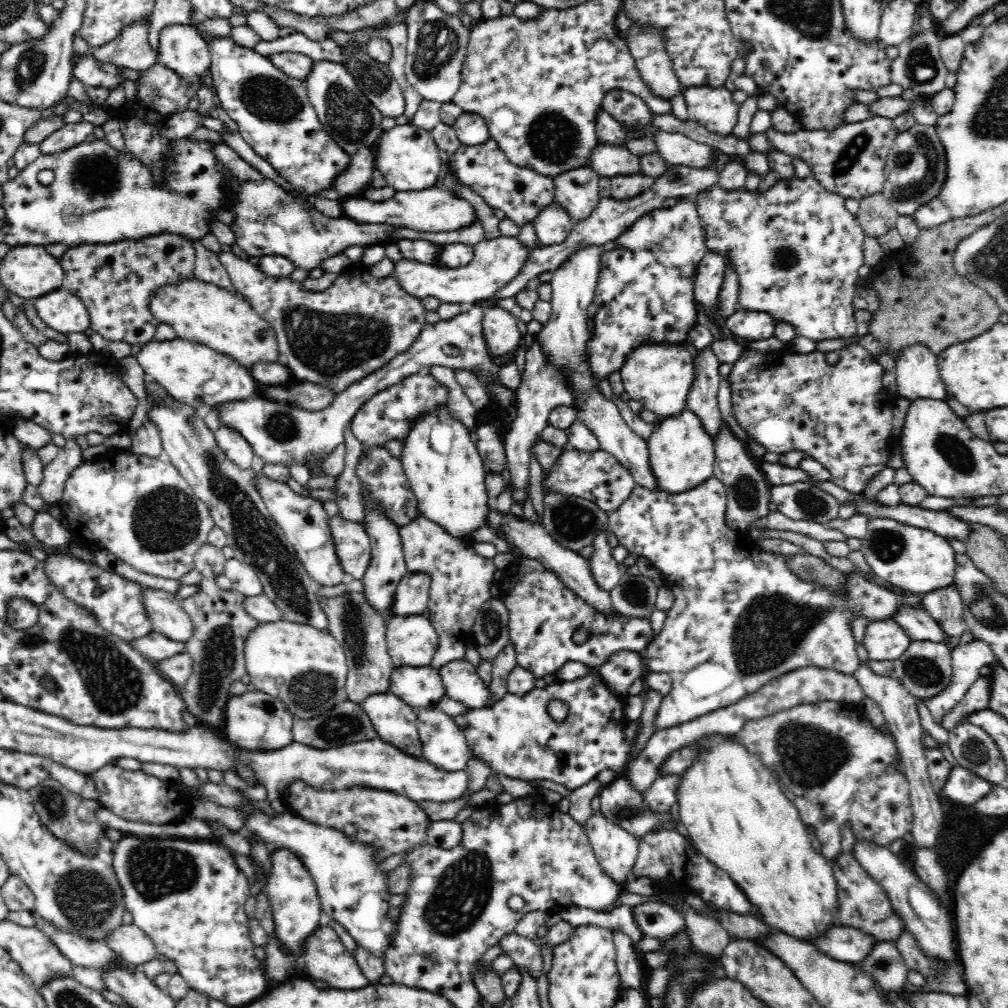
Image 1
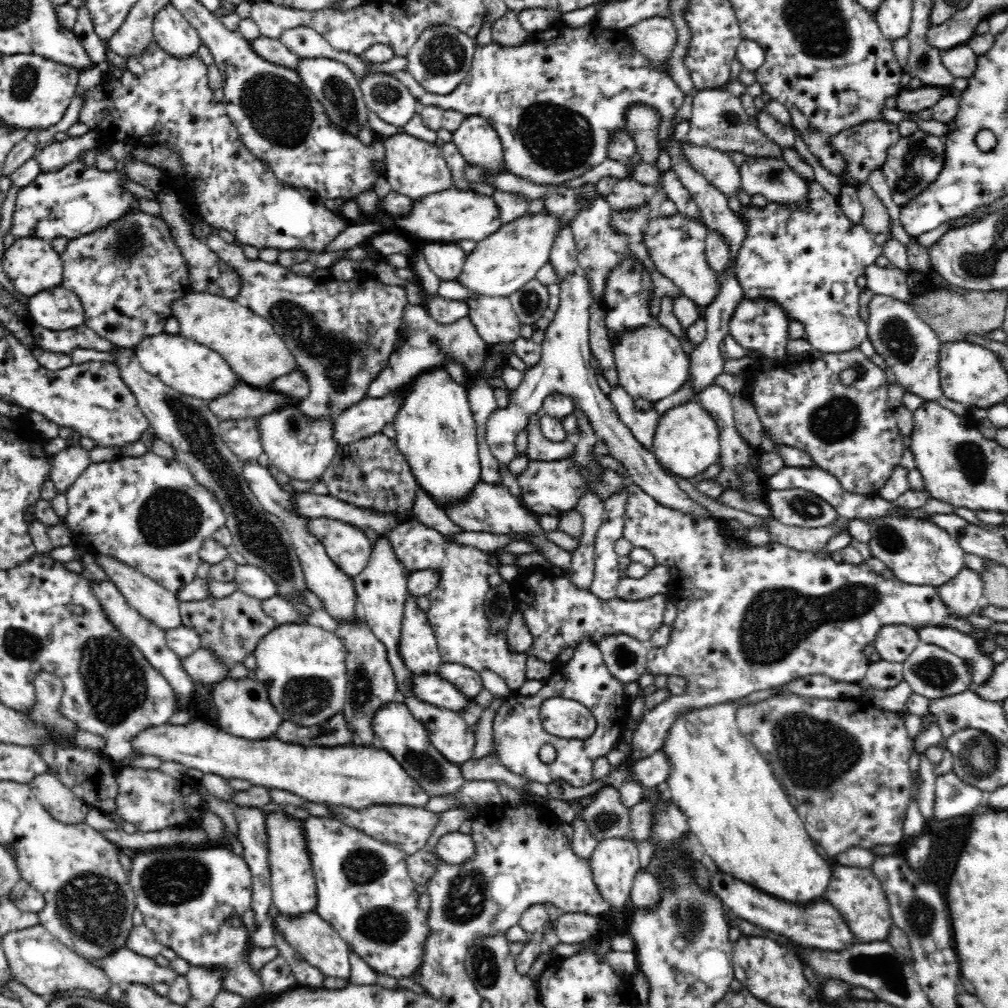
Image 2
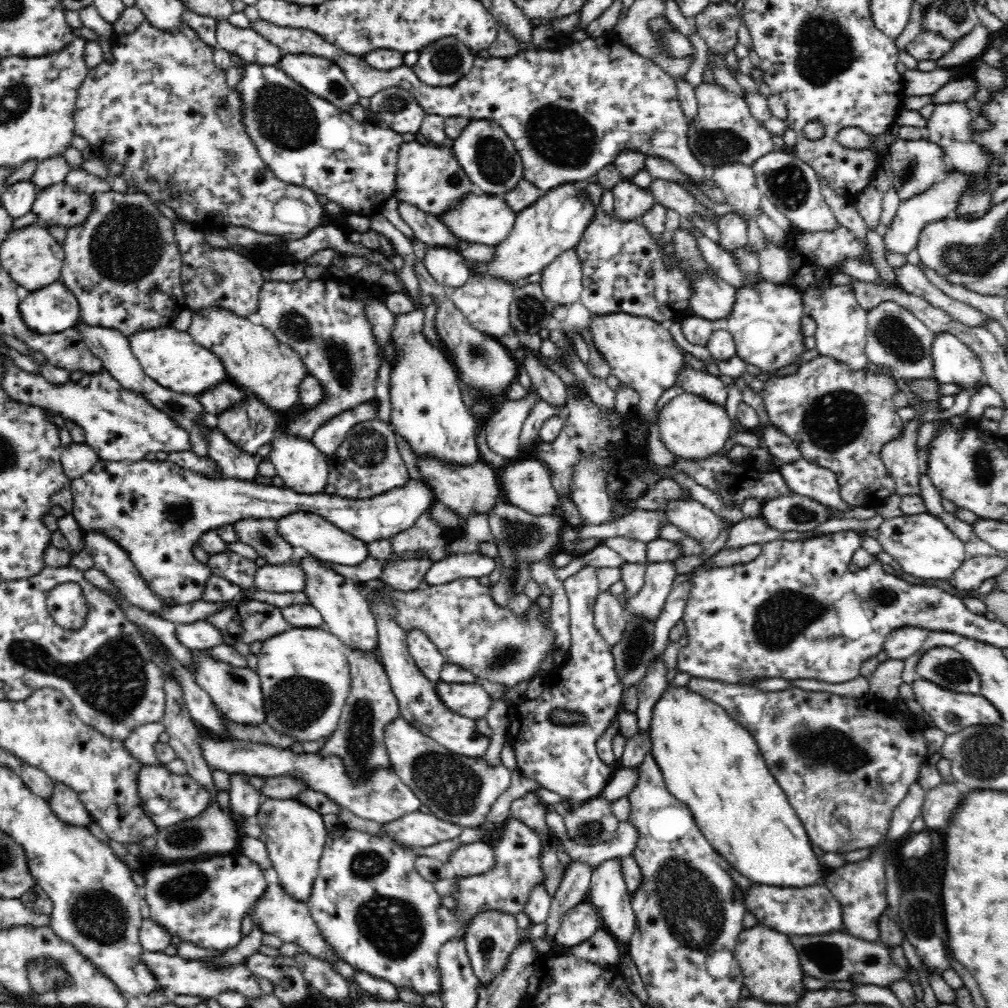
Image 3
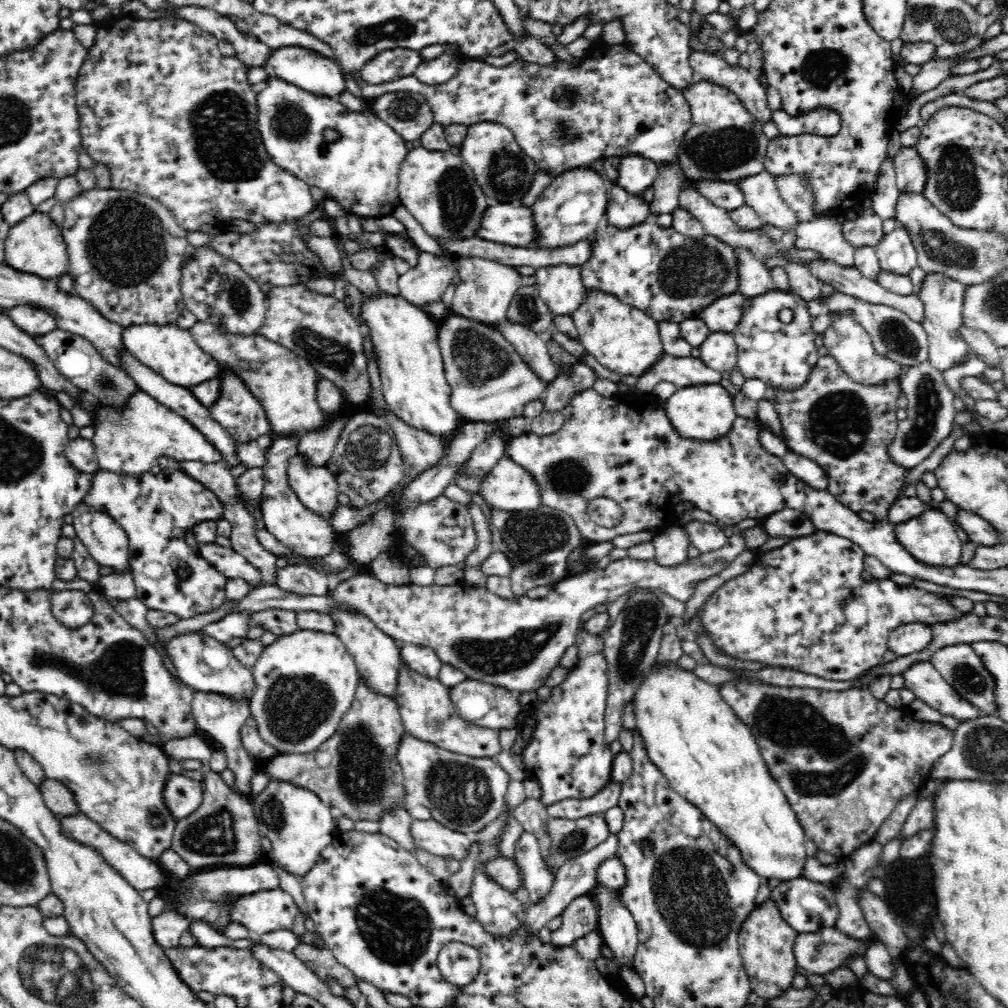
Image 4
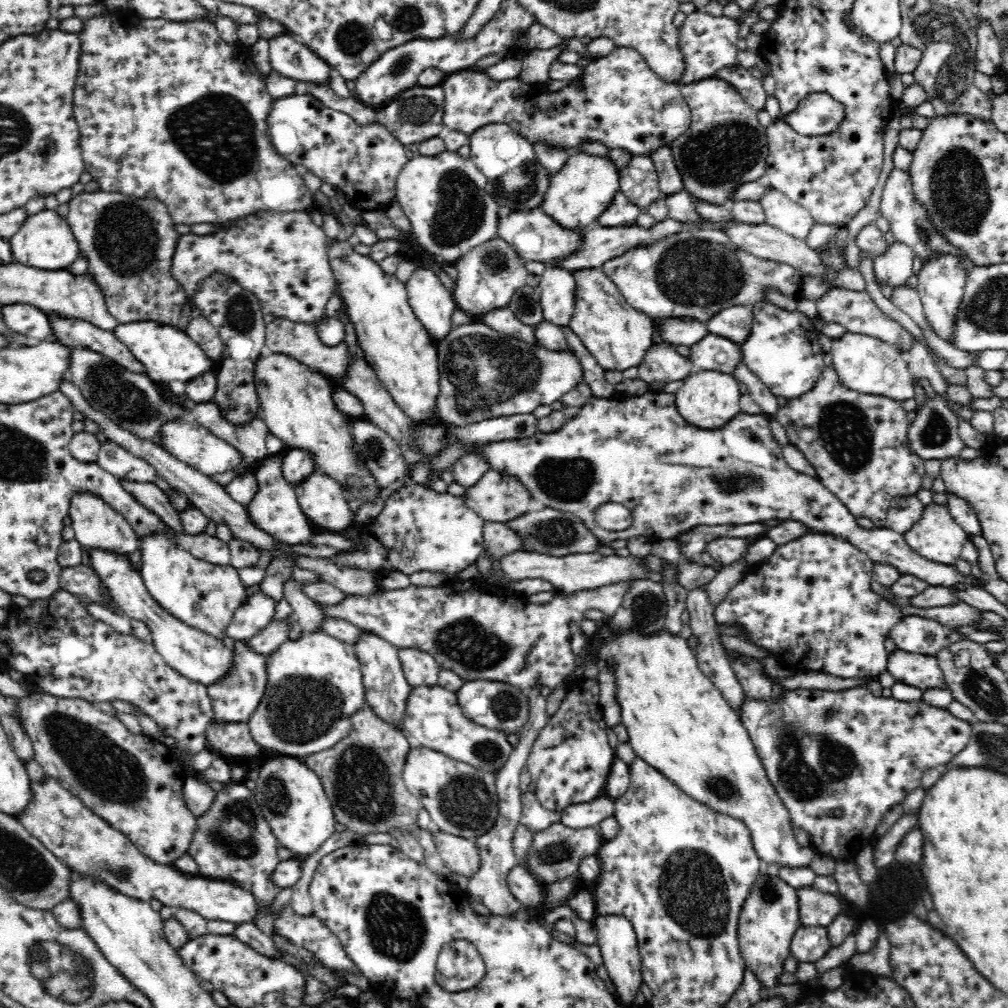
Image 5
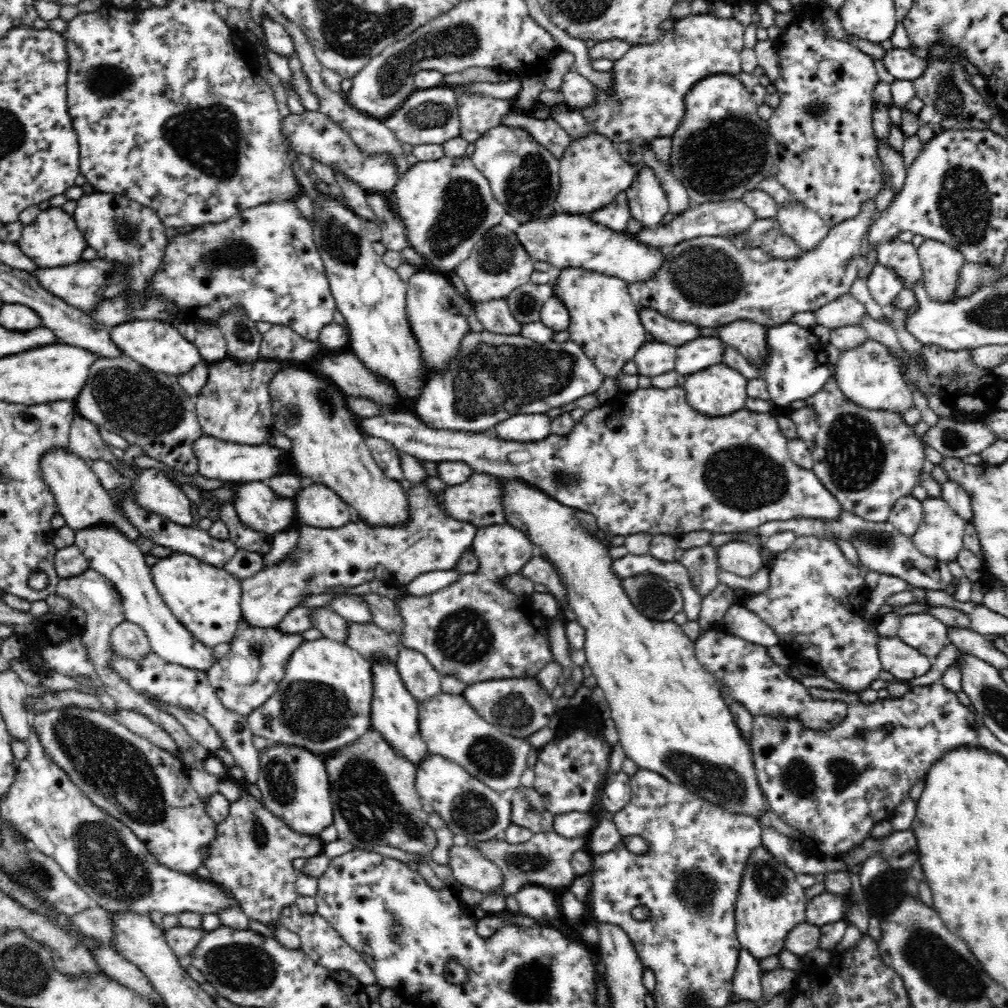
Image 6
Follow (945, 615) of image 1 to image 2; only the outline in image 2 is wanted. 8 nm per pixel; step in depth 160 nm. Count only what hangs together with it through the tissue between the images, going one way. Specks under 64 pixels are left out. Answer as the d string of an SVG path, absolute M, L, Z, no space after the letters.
M967 567L937 591L951 613L960 616L977 612L984 602L982 577Z

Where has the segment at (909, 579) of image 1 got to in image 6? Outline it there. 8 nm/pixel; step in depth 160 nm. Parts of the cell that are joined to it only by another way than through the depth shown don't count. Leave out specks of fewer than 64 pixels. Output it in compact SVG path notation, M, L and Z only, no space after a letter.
M928 497L922 505L924 520L912 541L924 556L948 562L957 560L967 522L942 498Z

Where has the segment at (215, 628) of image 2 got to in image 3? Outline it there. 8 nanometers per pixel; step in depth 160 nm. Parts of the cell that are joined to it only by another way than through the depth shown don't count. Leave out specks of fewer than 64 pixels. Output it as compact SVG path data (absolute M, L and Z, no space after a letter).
M232 599L228 603L223 611L207 618L224 635L228 645L266 641L291 628L281 608L275 605L256 599L244 602Z

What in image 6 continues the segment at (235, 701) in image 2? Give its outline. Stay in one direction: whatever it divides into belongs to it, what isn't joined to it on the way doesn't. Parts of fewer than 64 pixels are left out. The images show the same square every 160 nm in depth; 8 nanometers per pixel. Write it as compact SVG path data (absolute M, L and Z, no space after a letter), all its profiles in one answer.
M98 524L75 531L75 545L88 562L89 569L96 570L113 582L117 592L123 598L122 604L125 620L138 624L144 631L152 652L168 662L207 671L215 663L212 649L204 647L173 615L168 605L159 595L151 568L146 563L146 556L134 541L130 541L124 533L120 533L114 525Z

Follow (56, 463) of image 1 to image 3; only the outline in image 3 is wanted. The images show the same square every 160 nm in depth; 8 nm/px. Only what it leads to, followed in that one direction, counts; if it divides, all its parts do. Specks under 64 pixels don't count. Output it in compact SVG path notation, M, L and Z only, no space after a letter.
M72 442L65 446L61 454L61 465L64 474L68 478L72 478L72 480L92 470L98 461L99 456L96 451L91 446L88 446L86 442Z

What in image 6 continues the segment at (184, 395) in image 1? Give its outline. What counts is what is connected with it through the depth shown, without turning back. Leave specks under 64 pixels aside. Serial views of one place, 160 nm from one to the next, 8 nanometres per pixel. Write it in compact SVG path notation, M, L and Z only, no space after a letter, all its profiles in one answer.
M156 319L132 321L119 324L109 329L110 338L114 345L121 350L121 354L132 357L145 368L153 371L165 372L170 375L184 374L192 370L196 364L204 362L194 343L184 339L171 323Z

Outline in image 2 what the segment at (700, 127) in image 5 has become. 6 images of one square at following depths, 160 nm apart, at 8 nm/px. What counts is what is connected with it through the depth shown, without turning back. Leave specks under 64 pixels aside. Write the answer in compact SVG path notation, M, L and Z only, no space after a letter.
M724 88L695 91L692 100L692 115L689 119L690 130L686 134L686 144L712 148L730 155L740 153L745 157L783 158L778 144L770 140L757 126L756 121L742 107L740 97L728 92Z

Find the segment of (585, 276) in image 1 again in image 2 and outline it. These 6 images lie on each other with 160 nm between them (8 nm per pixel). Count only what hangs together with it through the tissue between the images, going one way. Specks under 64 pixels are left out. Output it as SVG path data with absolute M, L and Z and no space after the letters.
M576 270L571 277L560 283L560 303L554 319L545 330L544 340L541 342L542 358L537 365L529 367L525 372L518 388L510 393L507 406L498 408L487 420L485 439L492 454L504 466L516 456L516 437L526 430L527 422L531 416L541 414L543 400L550 392L559 392L569 396L581 408L599 441L606 442L611 456L620 460L630 473L630 480L637 484L644 493L652 496L659 504L680 511L681 514L691 516L693 520L712 520L714 512L708 507L701 506L698 502L688 497L678 484L664 473L663 466L652 451L646 450L642 444L634 439L630 429L619 419L614 403L604 394L596 383L595 368L590 365L592 353L589 345L589 320L588 308L592 304L591 289L584 273Z

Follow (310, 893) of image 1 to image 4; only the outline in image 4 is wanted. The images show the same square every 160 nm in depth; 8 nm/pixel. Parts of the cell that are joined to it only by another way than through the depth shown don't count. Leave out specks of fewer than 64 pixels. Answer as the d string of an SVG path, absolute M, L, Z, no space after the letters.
M270 778L265 788L253 796L251 803L258 821L259 834L269 838L273 848L269 862L276 863L288 872L296 872L298 876L306 875L336 833L331 806L304 786L279 778Z

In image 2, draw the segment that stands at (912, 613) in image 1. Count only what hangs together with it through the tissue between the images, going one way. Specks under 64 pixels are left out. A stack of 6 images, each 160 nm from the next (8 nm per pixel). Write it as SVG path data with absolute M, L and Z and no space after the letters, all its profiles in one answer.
M938 626L920 628L918 635L921 643L935 644L963 658L969 666L975 686L983 685L993 673L996 663L974 638L965 636L958 630Z

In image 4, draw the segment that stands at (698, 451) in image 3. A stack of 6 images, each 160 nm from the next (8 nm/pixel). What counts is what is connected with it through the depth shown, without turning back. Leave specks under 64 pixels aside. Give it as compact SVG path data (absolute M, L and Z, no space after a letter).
M696 384L696 386L684 386L664 400L666 416L671 420L673 428L684 438L694 440L716 440L724 436L737 417L732 396L720 384Z

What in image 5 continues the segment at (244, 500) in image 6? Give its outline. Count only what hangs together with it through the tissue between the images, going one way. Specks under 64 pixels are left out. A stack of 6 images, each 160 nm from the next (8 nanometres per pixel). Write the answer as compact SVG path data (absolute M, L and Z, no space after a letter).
M277 454L268 455L253 468L258 483L258 491L253 500L246 505L248 516L256 528L266 532L276 540L282 540L281 542L286 542L289 546L306 544L318 530L300 509L293 486L282 477L282 471L280 471L282 462L283 457L278 457Z

